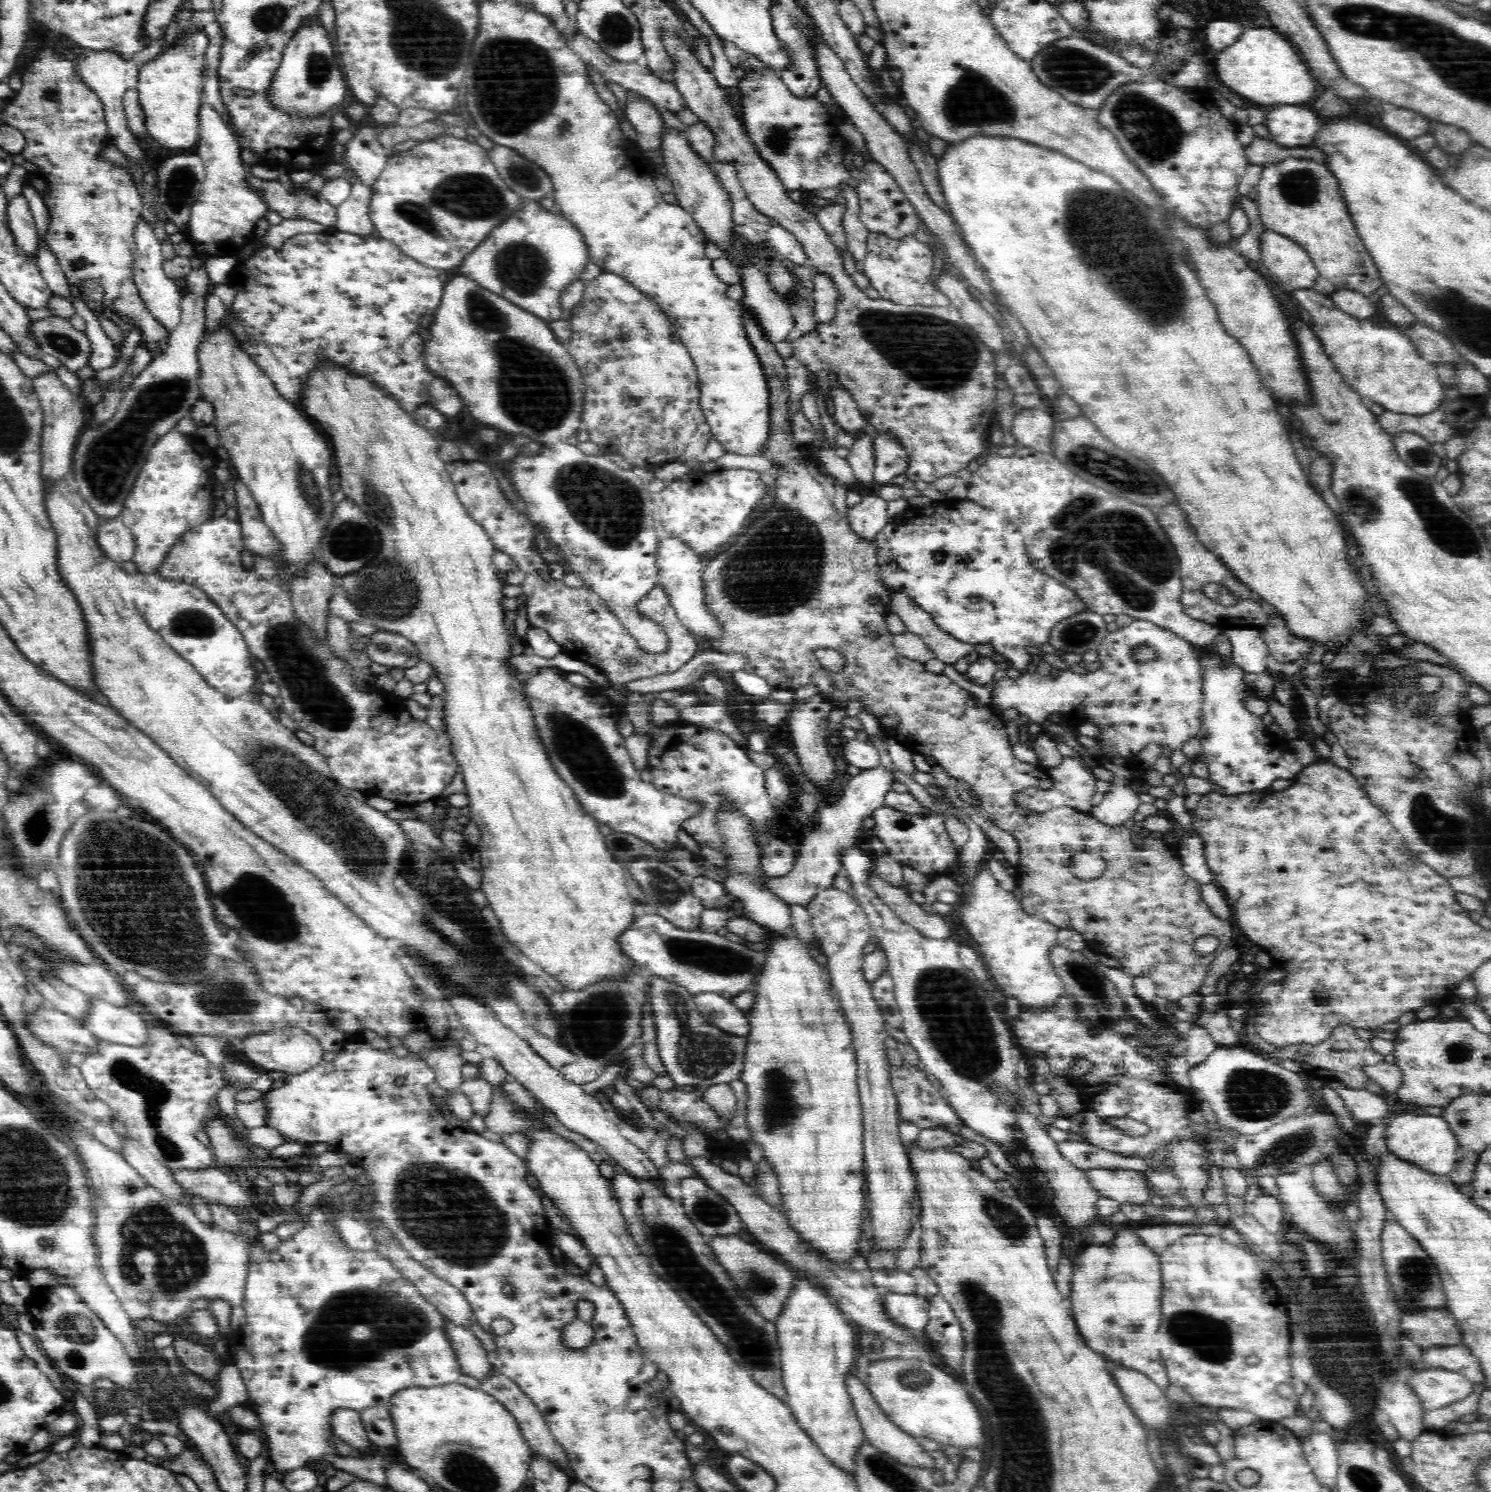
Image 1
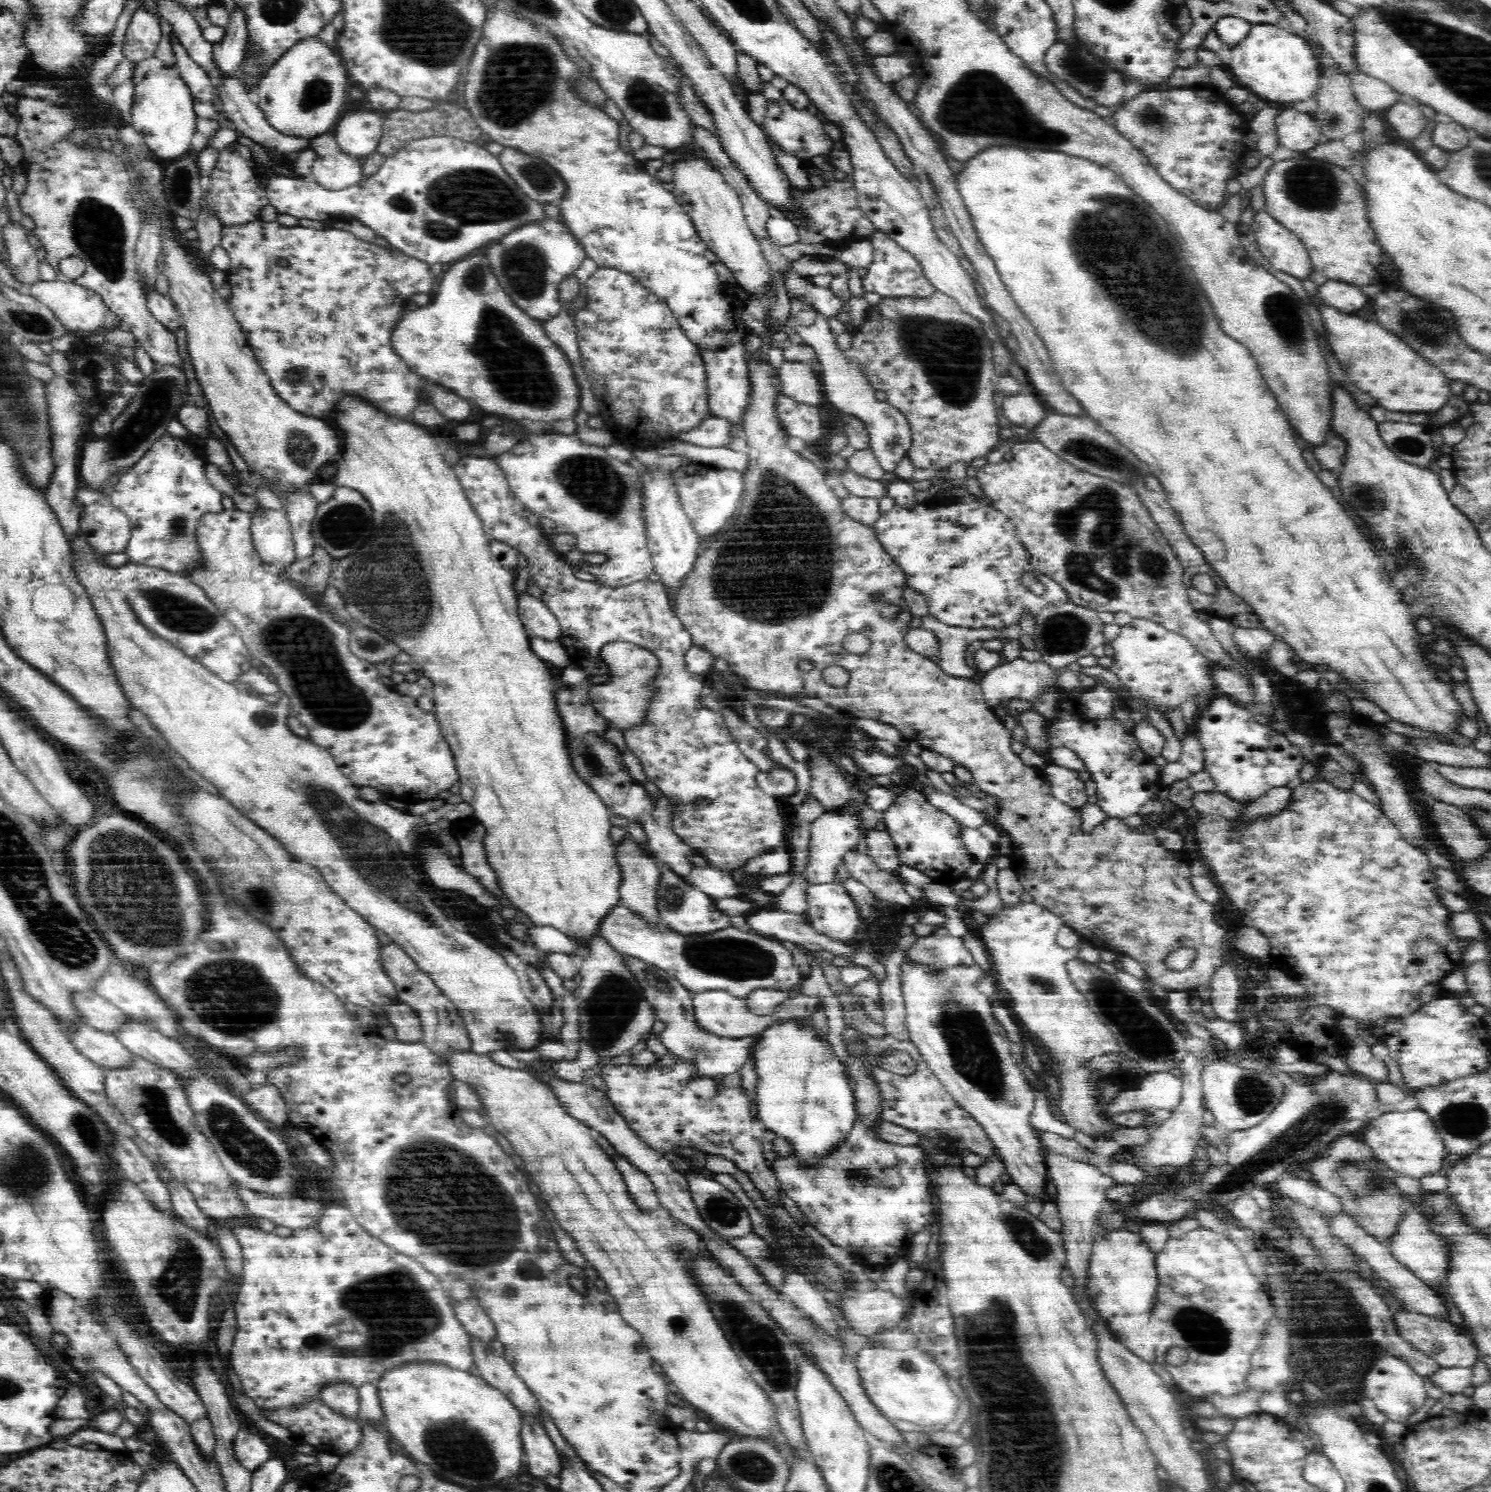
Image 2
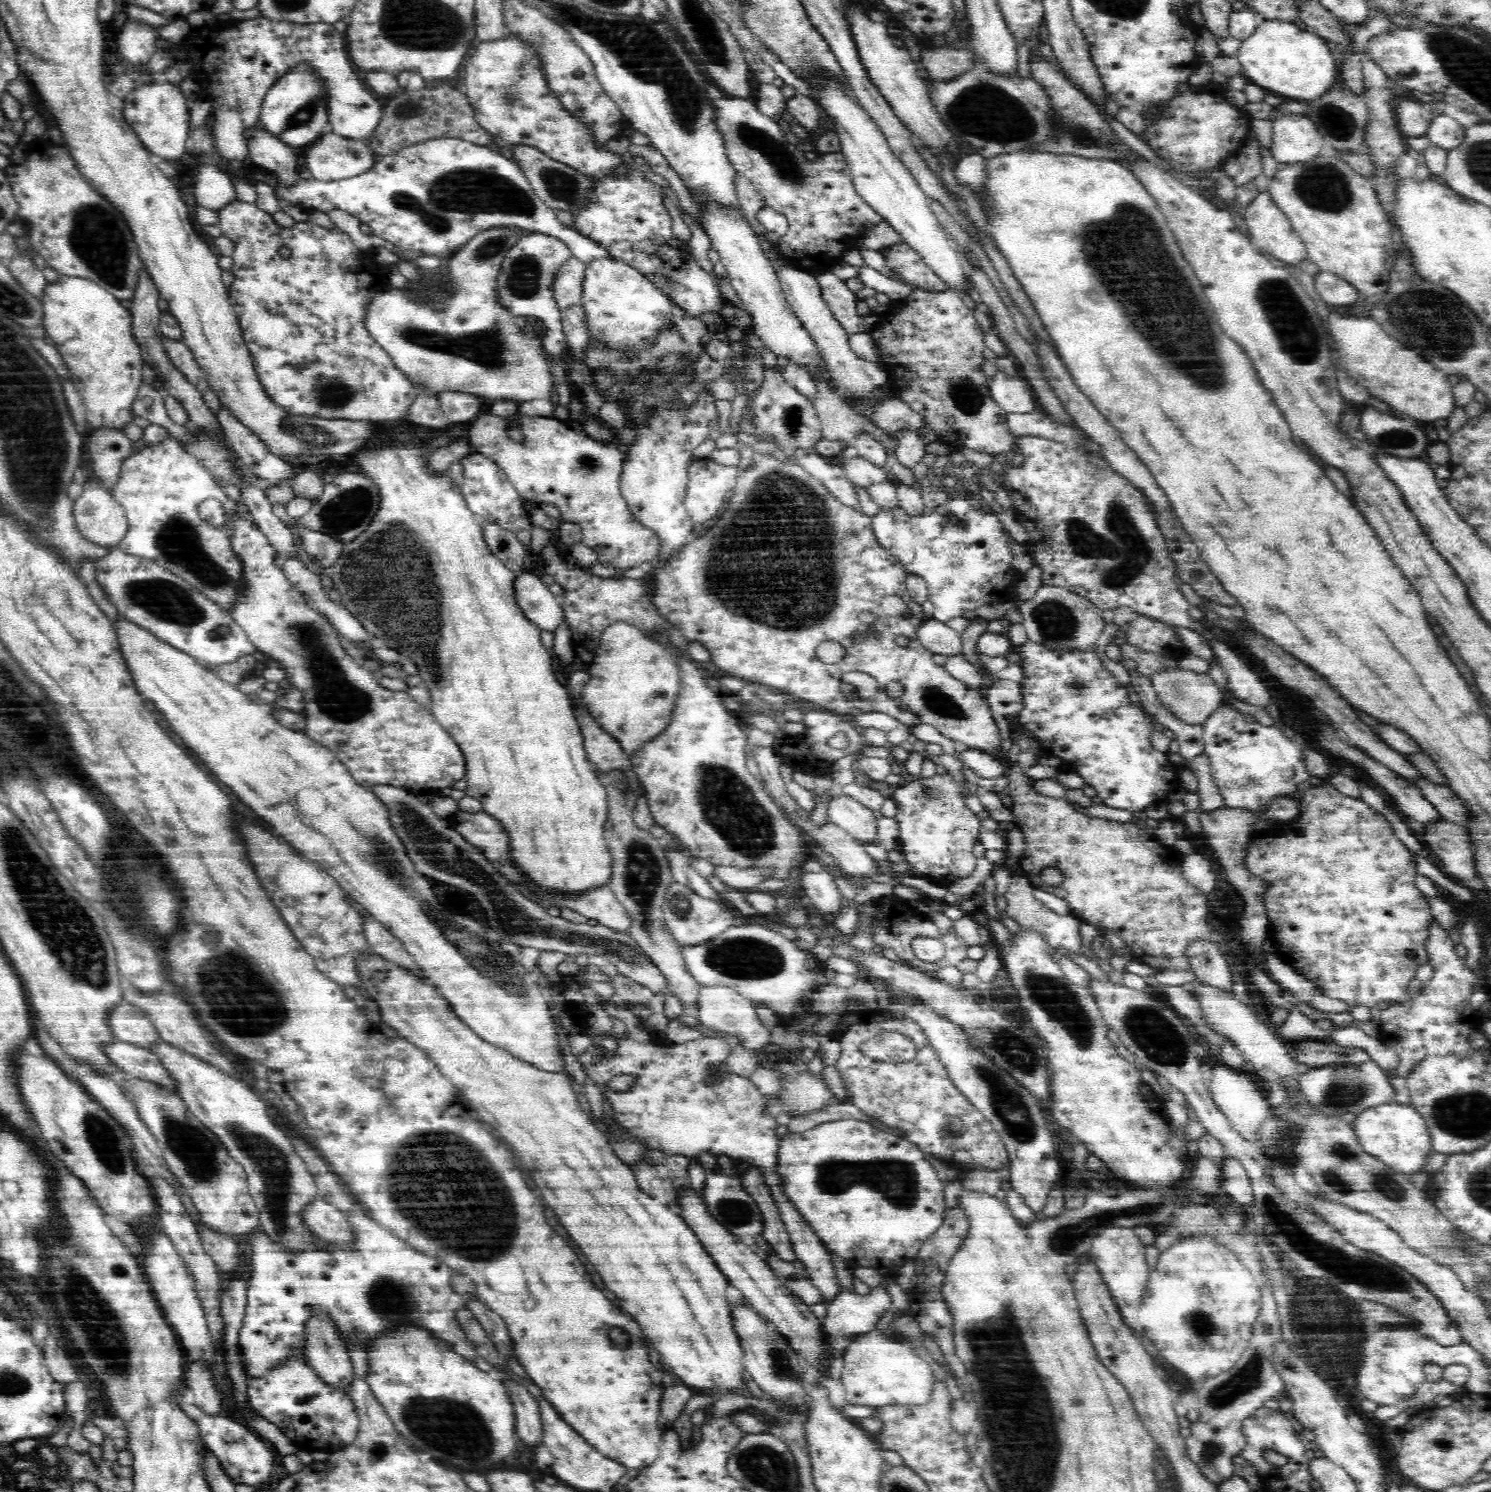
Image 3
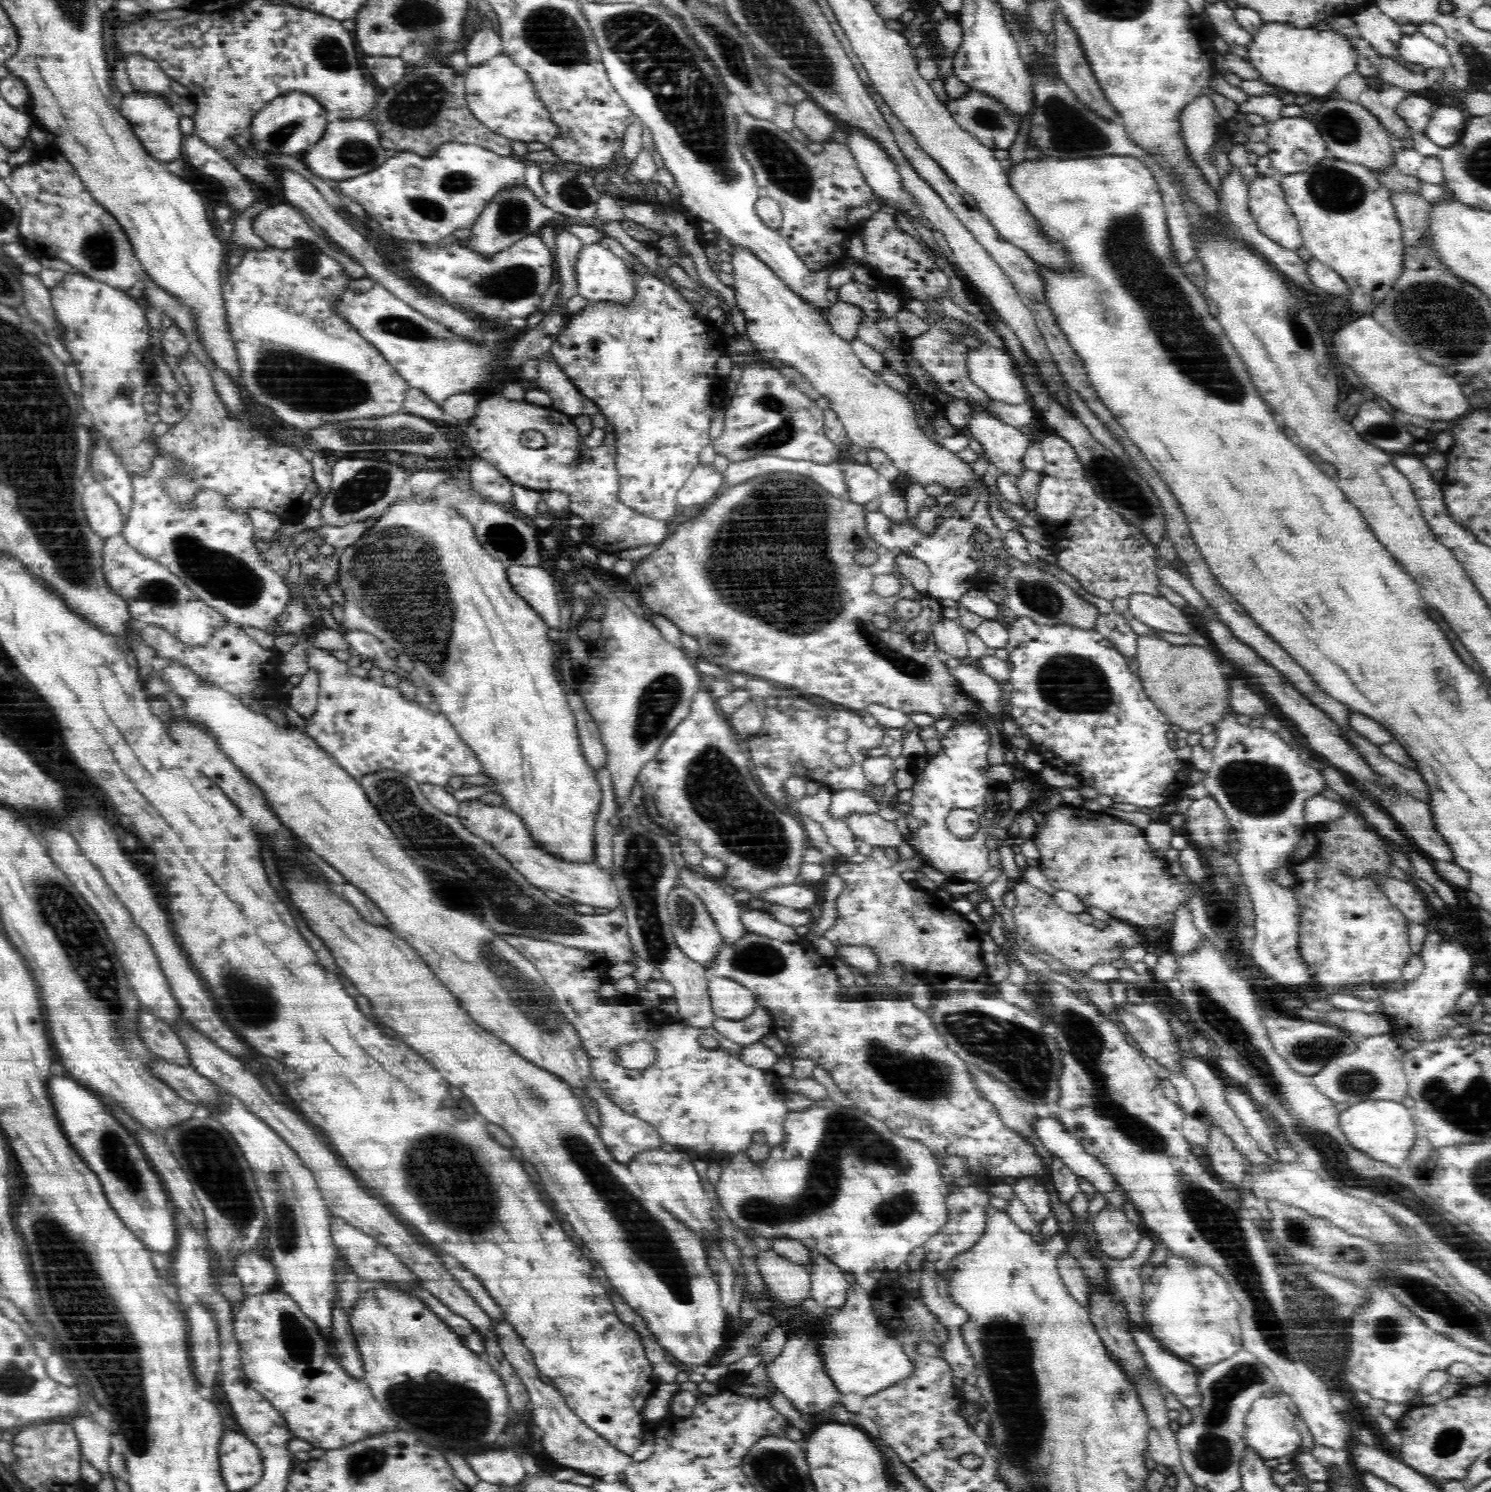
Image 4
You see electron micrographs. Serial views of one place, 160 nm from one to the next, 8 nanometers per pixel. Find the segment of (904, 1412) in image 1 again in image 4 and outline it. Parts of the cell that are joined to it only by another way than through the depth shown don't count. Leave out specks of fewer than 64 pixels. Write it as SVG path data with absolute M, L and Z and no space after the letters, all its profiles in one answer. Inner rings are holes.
M856 1282L851 1287L852 1292L847 1292L842 1308L828 1307L832 1318L828 1318L828 1324L820 1332L822 1342L818 1348L821 1348L825 1372L842 1395L854 1393L864 1398L904 1381L912 1374L914 1365L904 1353L900 1342L895 1338L888 1338L887 1330L878 1324L866 1290Z

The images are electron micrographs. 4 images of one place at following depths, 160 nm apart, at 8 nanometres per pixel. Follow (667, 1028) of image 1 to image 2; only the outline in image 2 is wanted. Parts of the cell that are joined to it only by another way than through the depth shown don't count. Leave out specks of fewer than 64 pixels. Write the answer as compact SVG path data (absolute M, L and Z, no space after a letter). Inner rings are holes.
M620 955L623 957L622 961L628 965L628 969L632 971L638 984L642 987L646 1001L654 1009L655 1018L665 1024L659 1037L662 1044L667 1048L668 1057L678 1060L695 1060L696 1074L713 1080L726 1076L726 1074L734 1074L746 1064L748 1050L756 1038L730 1038L701 1029L696 1023L693 1008L694 994L692 992L665 970L646 964L635 956Z

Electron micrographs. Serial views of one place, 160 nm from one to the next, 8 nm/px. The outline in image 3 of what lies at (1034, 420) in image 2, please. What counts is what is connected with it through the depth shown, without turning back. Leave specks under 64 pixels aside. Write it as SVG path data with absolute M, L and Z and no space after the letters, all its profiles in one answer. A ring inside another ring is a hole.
M999 372L990 378L991 398L1008 414L1027 414L1037 411L1033 389L1021 377Z

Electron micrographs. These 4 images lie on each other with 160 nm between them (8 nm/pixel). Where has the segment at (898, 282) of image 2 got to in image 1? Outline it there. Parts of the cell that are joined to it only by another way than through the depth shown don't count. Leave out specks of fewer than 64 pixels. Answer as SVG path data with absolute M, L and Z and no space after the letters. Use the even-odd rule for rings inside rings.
M871 232L867 236L867 255L863 258L864 274L869 278L870 285L879 293L879 300L889 300L896 304L904 305L932 305L948 306L951 300L941 293L935 286L932 276L934 276L934 254L926 243L918 241L916 237L907 236L904 239L893 239L892 237Z

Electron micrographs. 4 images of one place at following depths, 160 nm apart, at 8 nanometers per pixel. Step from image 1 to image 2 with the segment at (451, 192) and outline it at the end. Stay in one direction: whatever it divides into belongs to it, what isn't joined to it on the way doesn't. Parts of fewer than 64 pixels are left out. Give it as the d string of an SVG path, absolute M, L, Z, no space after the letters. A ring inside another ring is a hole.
M430 136L409 142L396 154L385 157L384 164L372 177L346 188L328 189L312 179L274 176L269 178L265 191L269 204L280 214L319 221L341 215L360 219L362 224L386 238L395 249L429 265L458 260L474 248L483 248L490 240L502 239L523 224L540 223L547 219L543 203L527 196L504 171L498 156L488 152L481 142L473 143L451 136Z

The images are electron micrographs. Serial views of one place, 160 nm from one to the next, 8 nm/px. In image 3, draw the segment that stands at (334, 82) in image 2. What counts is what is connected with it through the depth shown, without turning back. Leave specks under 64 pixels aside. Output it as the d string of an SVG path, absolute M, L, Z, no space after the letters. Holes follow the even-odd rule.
M306 66L291 68L264 95L258 124L262 124L264 130L288 146L316 142L329 129L328 98L320 76L312 74Z

